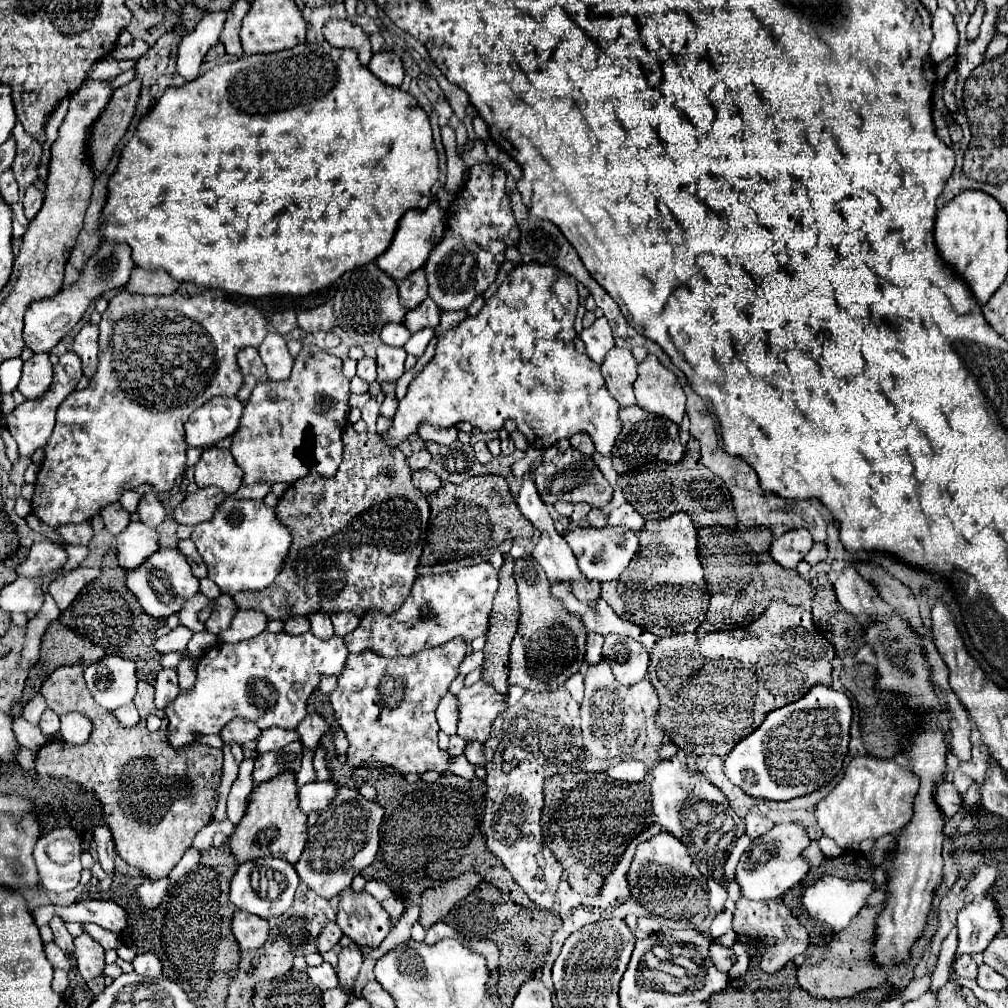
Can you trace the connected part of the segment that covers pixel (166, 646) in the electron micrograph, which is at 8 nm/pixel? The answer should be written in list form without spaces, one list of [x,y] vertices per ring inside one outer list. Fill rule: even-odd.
[[[177,627],[173,629],[169,635],[165,637],[159,637],[155,641],[155,651],[157,653],[185,653],[187,649],[187,641],[191,639],[193,633],[187,631],[187,627]]]

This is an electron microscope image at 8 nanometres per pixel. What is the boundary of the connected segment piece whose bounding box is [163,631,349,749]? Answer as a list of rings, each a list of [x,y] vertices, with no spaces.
[[[263,631],[257,637],[251,637],[247,641],[239,643],[217,643],[213,649],[209,649],[205,655],[197,661],[197,679],[189,691],[181,691],[173,703],[169,703],[163,711],[169,719],[167,729],[167,741],[173,749],[187,747],[197,741],[197,735],[219,735],[221,729],[235,717],[243,717],[247,721],[253,721],[261,731],[269,727],[281,727],[281,729],[295,729],[297,723],[307,716],[307,704],[309,695],[319,685],[321,675],[339,675],[345,669],[347,661],[347,647],[343,637],[331,637],[327,641],[317,639],[311,631],[303,635],[289,635],[285,631],[281,633],[269,633]]]

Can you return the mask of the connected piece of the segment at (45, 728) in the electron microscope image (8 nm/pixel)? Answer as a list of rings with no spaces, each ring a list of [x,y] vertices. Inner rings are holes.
[[[45,709],[45,713],[41,715],[41,721],[39,721],[39,727],[41,727],[41,731],[47,737],[55,735],[59,731],[59,717],[57,717],[57,713],[51,711],[51,709]]]

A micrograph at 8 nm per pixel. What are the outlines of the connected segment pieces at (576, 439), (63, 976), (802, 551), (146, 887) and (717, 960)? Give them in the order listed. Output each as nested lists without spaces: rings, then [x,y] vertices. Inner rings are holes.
[[[577,433],[577,435],[573,435],[569,441],[571,441],[573,447],[577,447],[577,449],[579,449],[581,453],[585,453],[585,455],[593,455],[593,453],[595,453],[595,445],[593,445],[591,437],[585,435],[585,433]]]
[[[55,970],[52,980],[53,991],[62,995],[63,991],[67,988],[67,985],[69,985],[68,974],[61,970]]]
[[[793,529],[785,535],[773,539],[771,543],[771,557],[785,569],[795,569],[799,561],[809,553],[813,539],[805,529]]]
[[[147,877],[145,883],[137,887],[137,897],[145,907],[157,907],[167,893],[167,885],[169,885],[167,877],[159,877],[159,879]]]
[[[717,943],[711,945],[709,957],[713,959],[715,967],[721,969],[721,971],[729,971],[729,969],[733,967],[733,963],[735,963],[735,961],[733,961],[733,951],[727,949],[727,947],[721,947],[721,945],[717,945]]]

